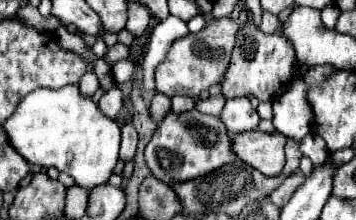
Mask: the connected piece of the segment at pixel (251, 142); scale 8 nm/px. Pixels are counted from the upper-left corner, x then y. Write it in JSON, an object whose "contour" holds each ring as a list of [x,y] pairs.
{"contour":[[[247,131],[231,137],[231,141],[233,151],[241,161],[255,167],[259,173],[267,177],[281,175],[285,167],[285,153],[283,153],[287,143],[285,135]]]}

